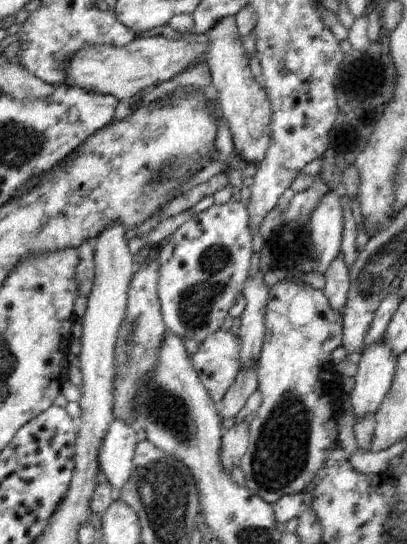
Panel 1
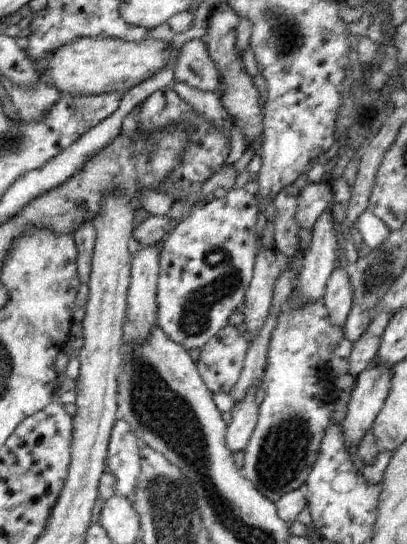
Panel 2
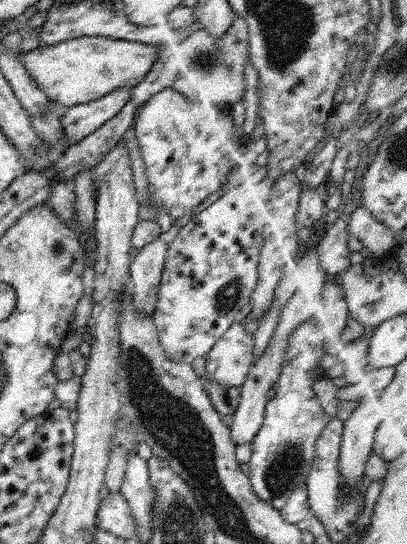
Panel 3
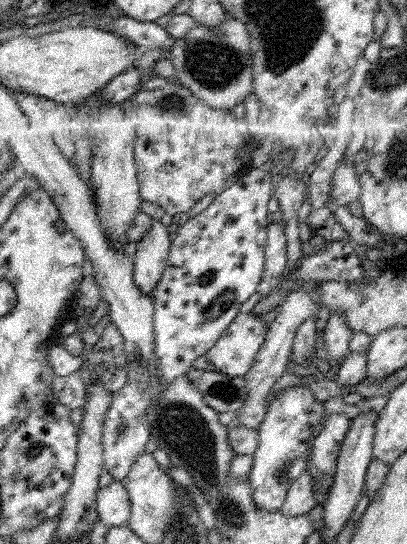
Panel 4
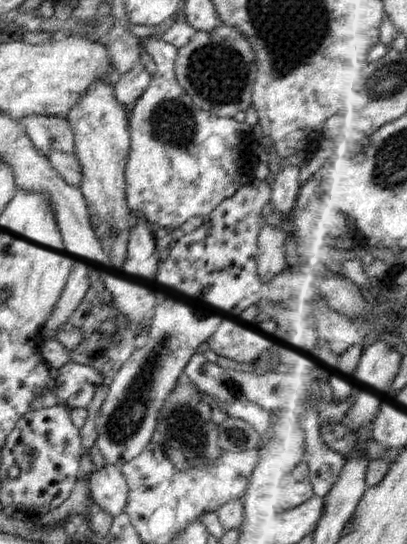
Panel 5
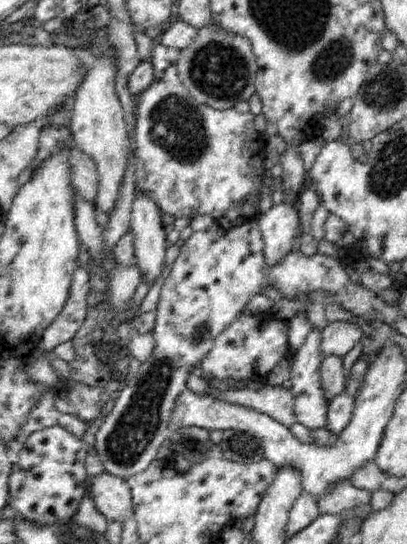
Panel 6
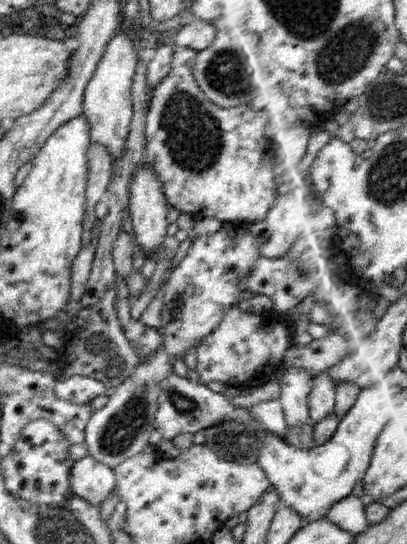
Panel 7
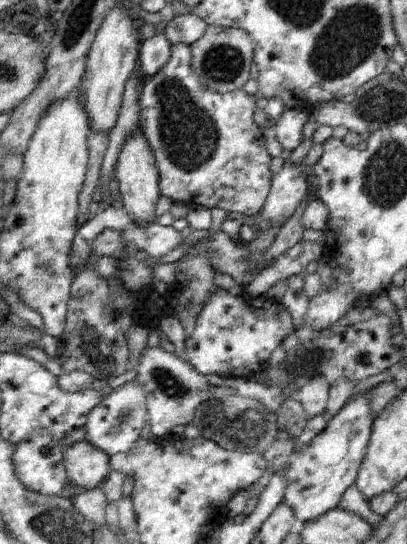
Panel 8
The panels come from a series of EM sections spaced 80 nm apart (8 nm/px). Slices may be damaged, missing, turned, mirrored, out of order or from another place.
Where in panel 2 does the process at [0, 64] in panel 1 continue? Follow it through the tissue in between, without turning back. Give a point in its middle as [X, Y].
[32, 104]

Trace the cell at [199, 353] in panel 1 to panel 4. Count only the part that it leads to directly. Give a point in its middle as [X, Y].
[235, 354]

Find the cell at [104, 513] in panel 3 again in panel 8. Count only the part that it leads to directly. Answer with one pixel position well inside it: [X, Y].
[87, 467]

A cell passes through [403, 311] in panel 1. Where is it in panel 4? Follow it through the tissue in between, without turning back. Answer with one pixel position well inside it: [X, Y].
[392, 351]

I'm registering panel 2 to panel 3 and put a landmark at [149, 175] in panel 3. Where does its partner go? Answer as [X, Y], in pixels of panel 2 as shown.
[147, 171]

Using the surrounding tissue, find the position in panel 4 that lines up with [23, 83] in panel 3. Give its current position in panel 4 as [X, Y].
[17, 79]

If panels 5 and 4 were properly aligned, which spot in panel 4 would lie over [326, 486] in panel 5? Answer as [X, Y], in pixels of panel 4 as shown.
[325, 499]

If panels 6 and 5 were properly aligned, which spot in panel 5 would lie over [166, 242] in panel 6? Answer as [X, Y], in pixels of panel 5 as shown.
[156, 250]

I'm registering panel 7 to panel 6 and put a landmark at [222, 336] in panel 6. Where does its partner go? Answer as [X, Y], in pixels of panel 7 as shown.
[219, 336]

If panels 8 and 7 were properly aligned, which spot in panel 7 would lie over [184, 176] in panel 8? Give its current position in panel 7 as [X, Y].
[191, 186]

